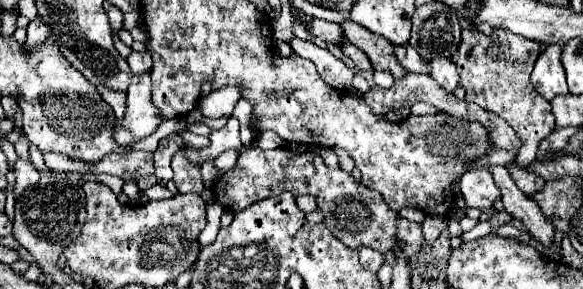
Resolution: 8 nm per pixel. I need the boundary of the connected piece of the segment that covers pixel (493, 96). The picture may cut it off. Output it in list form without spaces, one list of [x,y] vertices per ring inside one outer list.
[[[475,26],[463,28],[463,38],[459,44],[459,56],[455,60],[461,86],[465,88],[465,102],[479,104],[483,110],[493,112],[507,120],[517,134],[523,138],[523,150],[519,152],[515,164],[529,166],[535,160],[539,142],[551,134],[555,128],[555,118],[551,114],[551,104],[539,96],[531,86],[529,76],[533,64],[541,52],[541,44],[503,28],[493,28],[491,36],[481,34]]]

